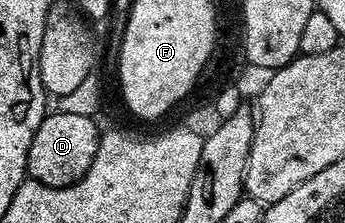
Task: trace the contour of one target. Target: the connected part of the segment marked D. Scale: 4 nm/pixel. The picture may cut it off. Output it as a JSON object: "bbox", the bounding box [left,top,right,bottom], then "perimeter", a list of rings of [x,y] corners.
{"bbox":[27,109,100,187],"perimeter":[[[56,109],[47,113],[40,129],[36,129],[36,137],[32,137],[32,145],[28,145],[27,176],[49,187],[67,187],[80,181],[98,152],[100,130],[94,122],[91,116],[80,113],[60,113]]]}

